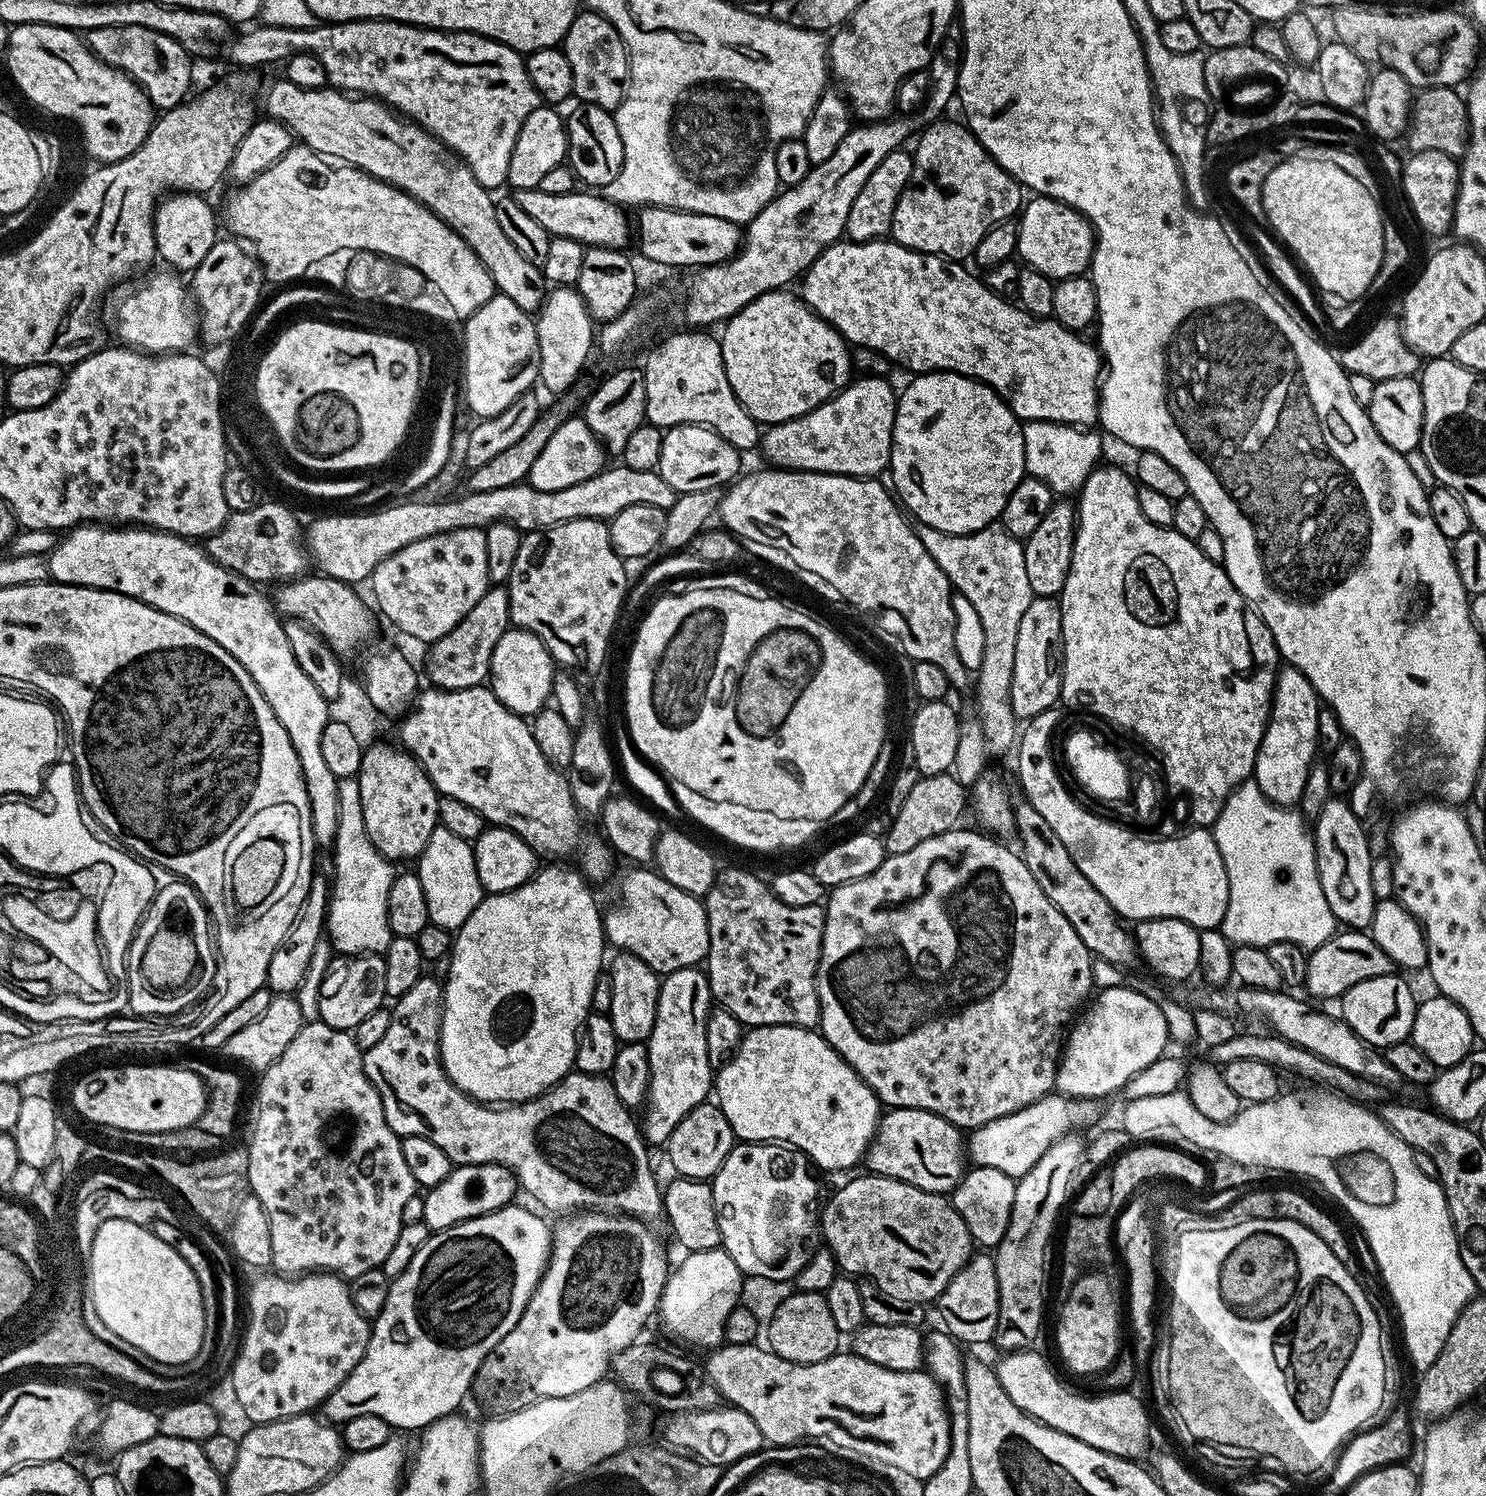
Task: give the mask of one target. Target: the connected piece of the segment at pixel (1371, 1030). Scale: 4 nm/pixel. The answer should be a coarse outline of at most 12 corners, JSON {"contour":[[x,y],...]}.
{"contour":[[1399,975],[1366,978],[1338,1000],[1377,1050],[1412,1034],[1418,996]]}

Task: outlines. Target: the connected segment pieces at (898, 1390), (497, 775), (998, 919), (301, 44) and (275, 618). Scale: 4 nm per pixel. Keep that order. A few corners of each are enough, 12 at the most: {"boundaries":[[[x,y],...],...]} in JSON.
{"boundaries":[[[851,1351],[707,1353],[772,1446],[803,1436],[929,1480],[951,1417],[927,1371]],[[429,687],[399,747],[440,796],[589,881],[614,853],[491,687]],[[957,826],[823,905],[820,1035],[971,1130],[1055,1089],[1094,957]],[[396,20],[286,28],[328,84],[504,188],[541,107],[525,57]],[[85,522],[58,584],[121,592],[194,626],[254,678],[298,754],[331,849],[330,704],[253,581],[199,543]]]}

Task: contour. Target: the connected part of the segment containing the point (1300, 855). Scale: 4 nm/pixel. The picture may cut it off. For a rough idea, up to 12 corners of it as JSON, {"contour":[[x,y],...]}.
{"contour":[[1255,783],[1214,835],[1233,945],[1336,935],[1314,836]]}

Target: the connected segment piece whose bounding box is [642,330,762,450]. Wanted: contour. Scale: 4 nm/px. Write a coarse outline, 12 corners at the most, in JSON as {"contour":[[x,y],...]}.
{"contour":[[664,340],[642,363],[647,423],[713,428],[737,450],[761,443],[720,341]]}

